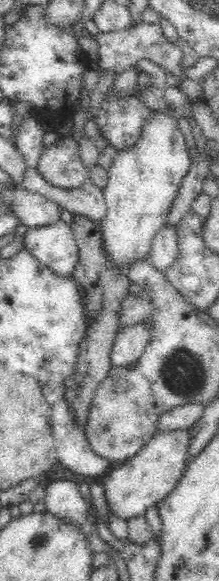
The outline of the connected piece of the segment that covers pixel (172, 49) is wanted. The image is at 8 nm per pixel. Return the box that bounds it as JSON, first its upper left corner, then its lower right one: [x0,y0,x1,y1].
[93,22,183,80]

